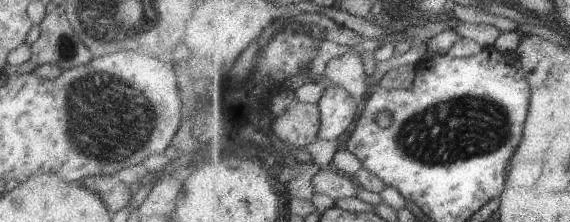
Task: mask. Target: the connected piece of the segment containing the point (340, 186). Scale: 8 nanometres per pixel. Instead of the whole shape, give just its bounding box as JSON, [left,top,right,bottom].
[313,166,363,200]

